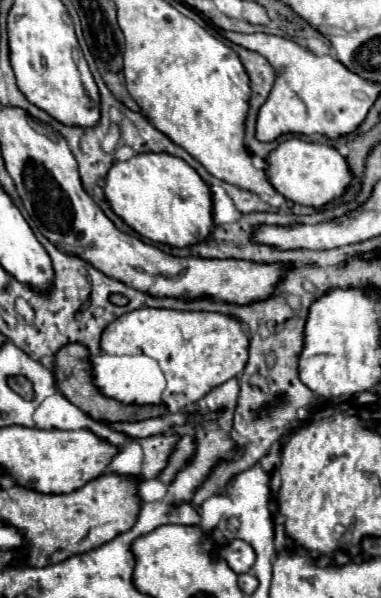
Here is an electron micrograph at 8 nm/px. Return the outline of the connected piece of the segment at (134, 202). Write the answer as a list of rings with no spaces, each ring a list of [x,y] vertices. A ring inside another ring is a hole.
[[[142,153],[124,163],[114,161],[104,187],[112,211],[142,237],[170,247],[188,247],[208,239],[212,223],[212,191],[180,157]]]

